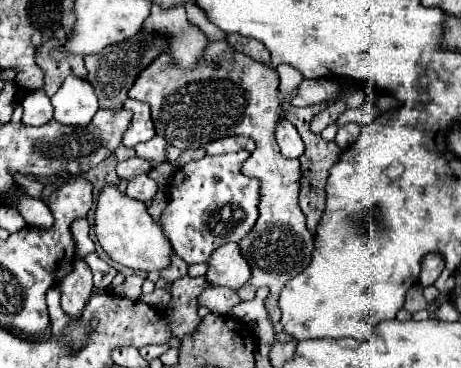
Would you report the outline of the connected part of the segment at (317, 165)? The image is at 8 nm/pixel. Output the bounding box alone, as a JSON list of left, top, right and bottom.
[290,103,342,233]

